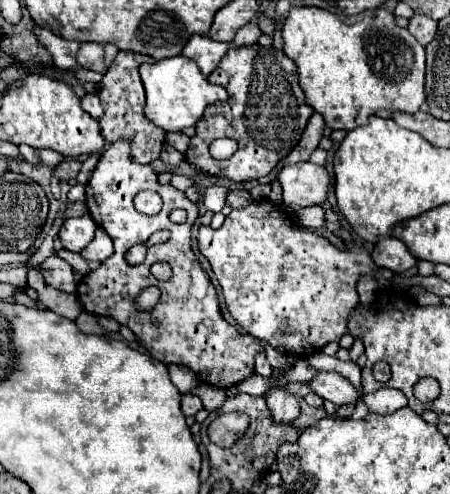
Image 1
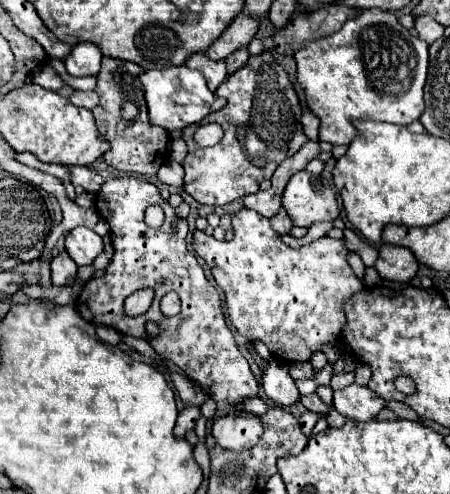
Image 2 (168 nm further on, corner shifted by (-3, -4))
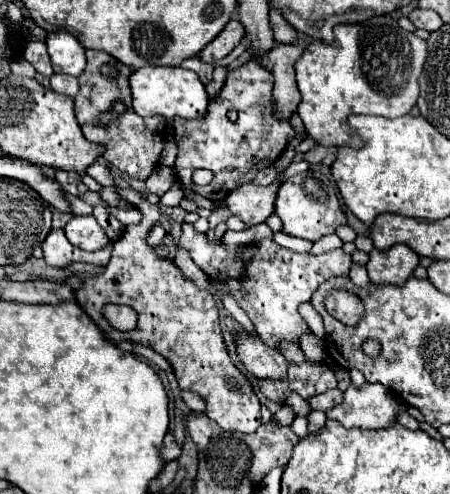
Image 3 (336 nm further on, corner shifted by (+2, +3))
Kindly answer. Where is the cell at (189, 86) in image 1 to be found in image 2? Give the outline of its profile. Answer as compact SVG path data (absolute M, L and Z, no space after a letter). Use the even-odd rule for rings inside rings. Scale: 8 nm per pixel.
M169 66L163 70L149 70L149 72L141 74L139 80L143 84L143 94L145 94L145 102L147 102L147 110L149 110L149 122L165 128L169 132L183 130L189 124L197 124L207 114L221 110L225 106L225 100L215 96L207 88L203 74L195 72L187 66Z

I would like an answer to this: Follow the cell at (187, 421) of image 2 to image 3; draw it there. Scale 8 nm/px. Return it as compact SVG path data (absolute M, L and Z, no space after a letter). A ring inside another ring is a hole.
M168 433L168 435L164 437L164 449L162 449L162 457L164 457L166 461L172 461L172 459L178 459L178 457L180 457L180 451L182 451L182 447L176 443L174 435L172 435L172 433Z

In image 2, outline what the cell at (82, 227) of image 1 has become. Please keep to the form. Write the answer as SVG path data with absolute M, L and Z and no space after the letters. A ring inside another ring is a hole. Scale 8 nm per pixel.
M79 226L65 236L65 250L77 266L85 266L103 252L103 238L95 230Z

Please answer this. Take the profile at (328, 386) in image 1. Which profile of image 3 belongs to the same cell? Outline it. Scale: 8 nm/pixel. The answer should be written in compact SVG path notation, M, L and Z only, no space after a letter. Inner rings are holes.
M364 383L362 387L350 385L344 391L344 401L336 407L332 407L326 415L328 419L340 421L346 429L384 429L394 423L394 417L398 411L404 411L408 405L404 405L400 399L396 399L394 393L390 393L388 387L380 383Z

